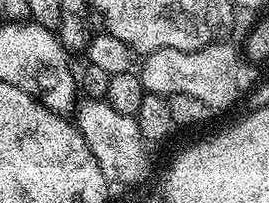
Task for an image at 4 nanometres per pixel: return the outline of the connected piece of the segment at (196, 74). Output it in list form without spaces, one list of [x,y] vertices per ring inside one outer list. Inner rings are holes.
[[[224,40],[210,42],[200,50],[178,50],[161,48],[142,59],[143,67],[137,70],[144,91],[148,94],[184,94],[201,100],[201,104],[210,106],[219,112],[235,102],[239,94],[239,60],[235,50]]]

